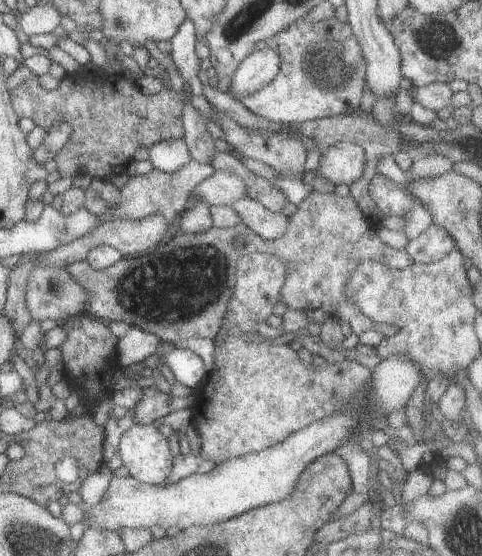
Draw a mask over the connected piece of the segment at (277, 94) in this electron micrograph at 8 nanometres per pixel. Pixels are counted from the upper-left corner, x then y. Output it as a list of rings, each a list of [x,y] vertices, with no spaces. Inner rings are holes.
[[[335,16],[309,23],[298,19],[275,35],[267,42],[276,42],[279,72],[259,91],[237,96],[236,101],[248,112],[269,122],[291,126],[357,110],[365,86],[365,64],[346,22],[340,22]]]

